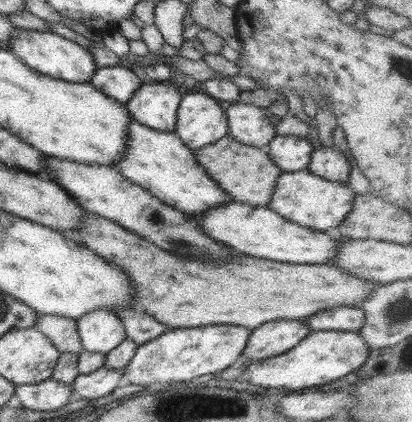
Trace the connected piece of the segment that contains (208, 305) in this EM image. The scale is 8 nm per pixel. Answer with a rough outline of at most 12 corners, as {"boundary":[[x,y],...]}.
{"boundary":[[91,212],[67,235],[170,329],[303,320],[384,284],[331,263],[183,261]]}

